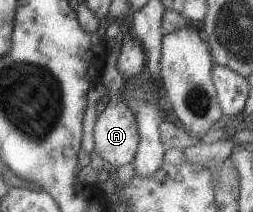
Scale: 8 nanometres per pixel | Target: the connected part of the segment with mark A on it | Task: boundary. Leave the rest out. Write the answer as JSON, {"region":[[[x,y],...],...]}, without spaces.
{"region":[[[111,61],[105,63],[100,82],[103,83],[108,90],[109,103],[107,104],[105,111],[97,117],[95,123],[94,150],[101,158],[103,158],[103,160],[107,160],[109,164],[112,164],[114,168],[117,168],[121,165],[128,165],[134,161],[140,141],[138,124],[136,121],[136,114],[129,106],[124,95],[126,78],[116,67],[116,64]]]}

